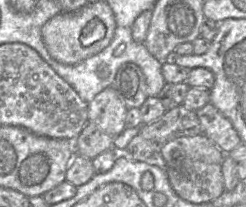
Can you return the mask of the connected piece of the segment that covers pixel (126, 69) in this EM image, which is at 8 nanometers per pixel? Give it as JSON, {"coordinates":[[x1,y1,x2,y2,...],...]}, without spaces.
{"coordinates":[[125,62,118,68,111,86,128,109,140,108,149,97,146,78,141,68,132,62]]}

